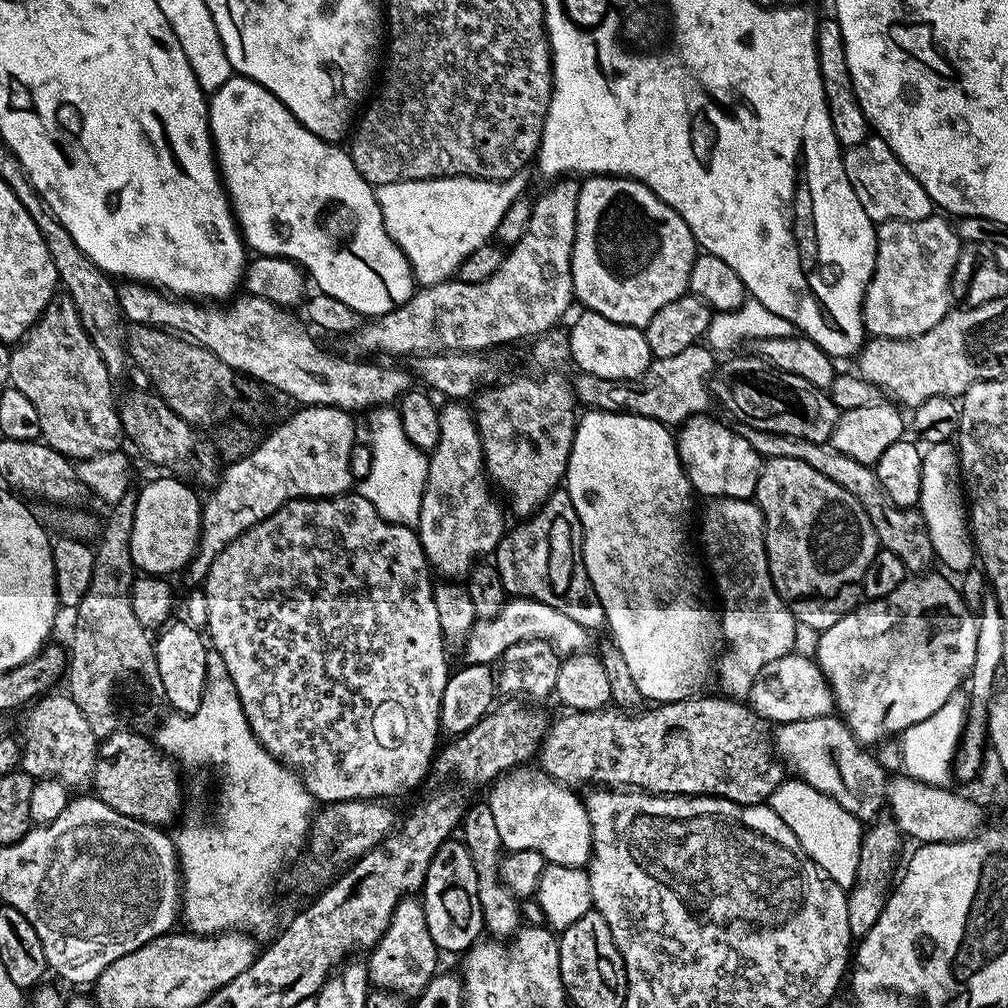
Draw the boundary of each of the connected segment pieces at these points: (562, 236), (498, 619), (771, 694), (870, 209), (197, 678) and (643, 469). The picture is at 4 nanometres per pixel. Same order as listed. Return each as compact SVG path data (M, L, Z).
M560 178L553 188L548 188L537 200L531 201L532 213L526 234L517 244L507 249L502 266L486 282L467 284L455 278L441 284L417 287L411 298L385 316L377 316L371 322L351 333L353 353L385 352L388 356L428 356L431 352L482 352L495 349L496 344L512 344L515 340L531 341L551 332L574 304L572 290L572 247L576 241L576 203L580 184L572 178Z
M508 598L504 601L504 608L496 617L477 619L473 625L467 640L462 644L465 654L468 655L467 663L491 665L499 661L508 647L528 640L545 640L556 648L561 657L585 651L589 647L588 632L572 616L575 615L569 614L563 608L546 606L546 602Z
M797 654L783 656L769 664L748 691L746 703L760 719L776 726L826 716L834 708L832 690L820 665L811 655Z
M869 134L858 146L843 149L846 178L850 178L850 186L854 186L854 194L858 194L858 202L862 202L862 210L874 222L886 220L921 220L933 215L932 199L922 190L918 178L898 162L894 150L886 146L881 136Z
M173 619L159 629L155 637L156 661L158 662L158 678L162 678L164 700L173 713L182 716L193 716L198 710L206 691L208 678L209 645L205 635L188 623L187 619Z
M588 410L583 413L577 419L576 433L574 434L574 442L572 443L572 449L570 450L570 458L568 459L568 471L566 473L566 491L570 494L570 502L574 502L574 510L578 510L578 518L582 522L582 530L584 531L584 565L588 571L588 577L592 583L592 589L596 592L596 597L600 603L599 611L604 612L604 616L608 619L608 628L610 631L610 638L618 646L618 650L622 650L622 658L626 658L626 667L630 669L630 675L634 677L634 683L638 685L638 690L644 695L645 701L655 702L657 705L672 704L676 700L686 700L695 697L697 694L703 693L704 688L708 684L708 679L713 679L714 669L718 664L718 657L722 652L722 633L720 631L720 612L708 601L708 592L710 596L710 588L704 585L704 576L706 580L706 572L700 564L696 561L696 556L692 553L692 548L688 545L688 527L693 527L694 516L692 520L692 496L694 497L694 489L692 483L689 482L687 474L684 473L684 467L680 461L680 455L676 449L676 436L673 429L667 424L659 424L656 420L650 418L642 418L641 416L635 416L629 412L598 412L595 410Z

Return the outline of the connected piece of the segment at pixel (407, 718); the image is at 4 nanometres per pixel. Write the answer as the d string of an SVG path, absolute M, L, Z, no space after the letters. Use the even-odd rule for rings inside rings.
M345 494L327 498L288 500L278 511L270 514L243 534L214 562L204 579L202 591L206 598L207 639L226 666L234 690L240 699L246 722L263 748L280 763L299 776L313 801L336 804L340 800L371 800L396 796L407 788L416 787L433 767L437 751L436 734L441 733L440 703L445 677L440 676L436 663L444 652L446 641L438 622L438 606L434 606L433 573L419 535L404 524L392 524L382 519L365 496Z

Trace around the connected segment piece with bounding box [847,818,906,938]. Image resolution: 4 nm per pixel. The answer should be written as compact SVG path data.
M880 818L869 823L866 831L861 835L858 874L847 893L848 917L853 937L866 935L870 926L878 922L878 914L882 914L884 903L888 901L888 893L894 887L894 877L897 875L896 863L900 860L900 851L903 850L904 844L906 845L905 837L900 827L896 825L896 821L891 818Z

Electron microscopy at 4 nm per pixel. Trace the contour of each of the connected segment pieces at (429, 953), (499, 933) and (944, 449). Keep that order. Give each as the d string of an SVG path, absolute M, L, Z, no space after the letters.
M405 898L398 902L386 932L376 947L371 949L369 956L372 957L366 960L368 978L377 989L395 992L405 998L420 995L420 991L437 975L438 949L434 938L430 938L430 926L426 926L424 906L419 899Z
M473 803L465 811L458 832L478 874L478 906L482 910L487 935L492 938L511 938L522 927L521 901L500 882L500 862L505 847L502 838L498 835L494 814L490 814L488 803L475 804Z
M948 444L931 445L923 453L922 490L918 511L928 527L932 551L949 568L949 573L963 574L974 564L974 545L970 539L970 516L966 511L966 493L960 475L960 457Z

